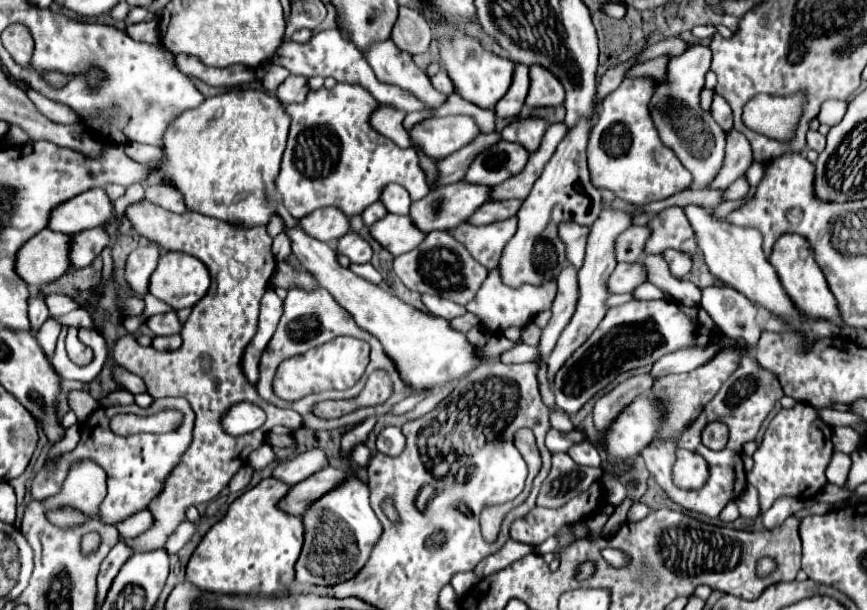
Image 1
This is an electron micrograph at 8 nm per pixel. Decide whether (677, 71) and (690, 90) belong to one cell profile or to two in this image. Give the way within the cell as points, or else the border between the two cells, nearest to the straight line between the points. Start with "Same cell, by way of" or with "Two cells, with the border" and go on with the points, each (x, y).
Same cell, by way of (685, 81)

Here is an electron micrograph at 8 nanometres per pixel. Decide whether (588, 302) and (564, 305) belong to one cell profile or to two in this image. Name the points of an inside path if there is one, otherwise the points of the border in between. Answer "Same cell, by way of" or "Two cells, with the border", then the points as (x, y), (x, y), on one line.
Two cells, with the border (545, 359), (552, 355), (560, 334), (570, 323), (574, 315), (579, 298), (578, 269)

